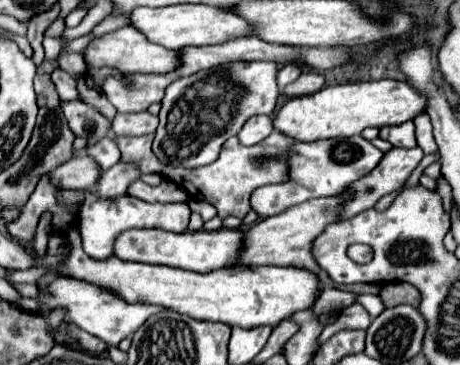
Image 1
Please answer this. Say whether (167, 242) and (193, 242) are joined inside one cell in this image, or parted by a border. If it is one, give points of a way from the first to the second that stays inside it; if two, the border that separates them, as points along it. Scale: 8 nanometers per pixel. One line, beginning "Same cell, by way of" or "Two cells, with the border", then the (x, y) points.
Same cell, by way of (180, 244)

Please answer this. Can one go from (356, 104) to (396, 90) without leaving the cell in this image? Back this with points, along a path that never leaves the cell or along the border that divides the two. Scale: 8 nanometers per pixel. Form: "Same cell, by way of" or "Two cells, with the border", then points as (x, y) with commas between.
Same cell, by way of (376, 99)

